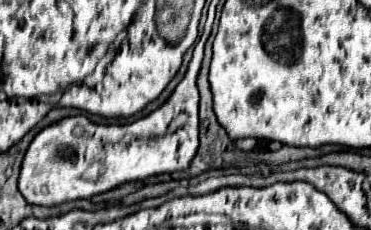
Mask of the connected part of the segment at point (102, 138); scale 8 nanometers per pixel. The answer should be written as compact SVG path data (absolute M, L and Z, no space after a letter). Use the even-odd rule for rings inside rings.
M206 37L198 41L188 71L180 81L182 91L188 89L188 101L174 101L174 97L170 97L162 107L128 125L94 125L84 115L78 115L64 117L44 127L32 139L20 167L18 189L26 203L38 207L56 207L76 199L90 199L92 195L110 191L128 181L140 181L152 175L188 169L200 145L196 77L202 63L204 41ZM96 161L104 165L104 173L98 181L88 181L84 171Z

